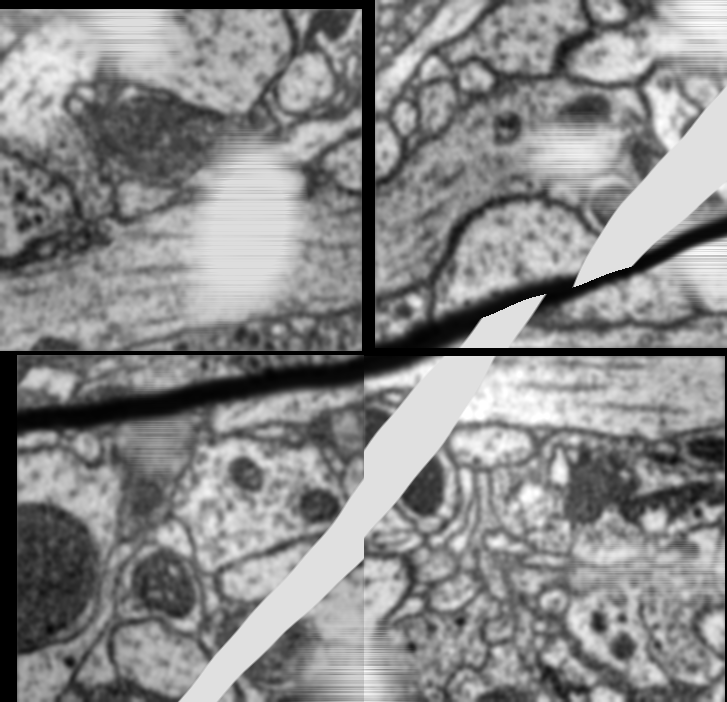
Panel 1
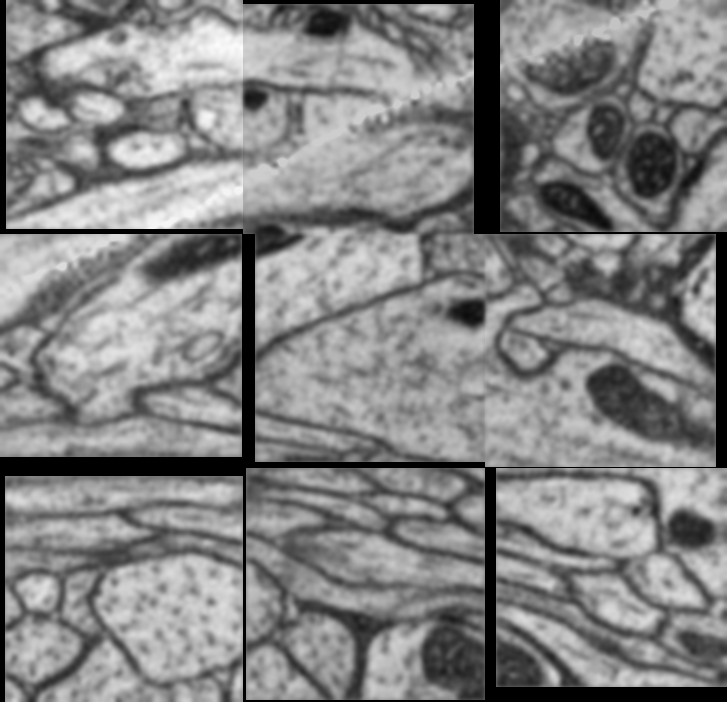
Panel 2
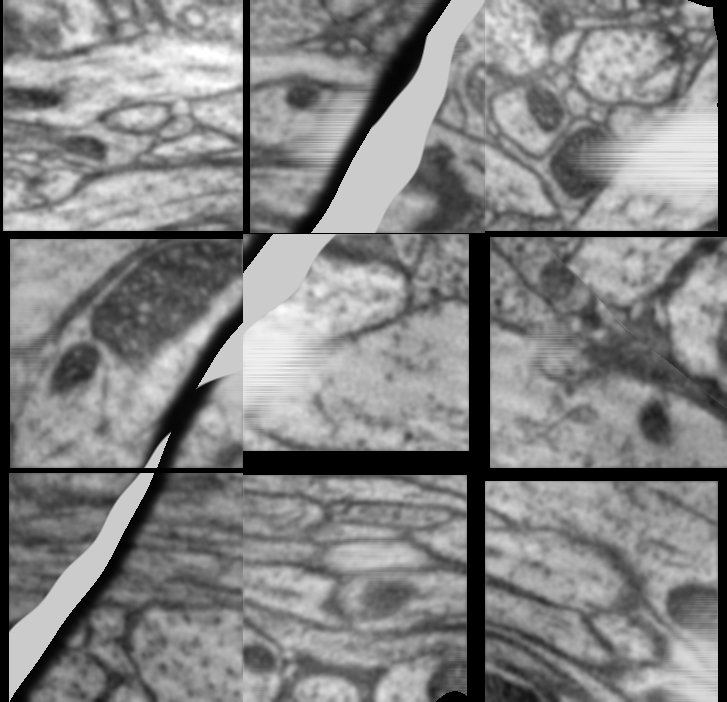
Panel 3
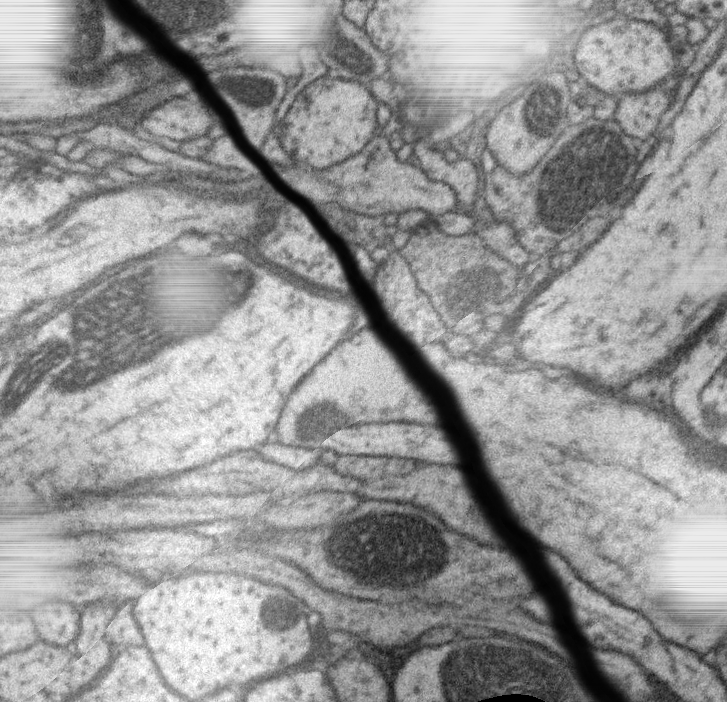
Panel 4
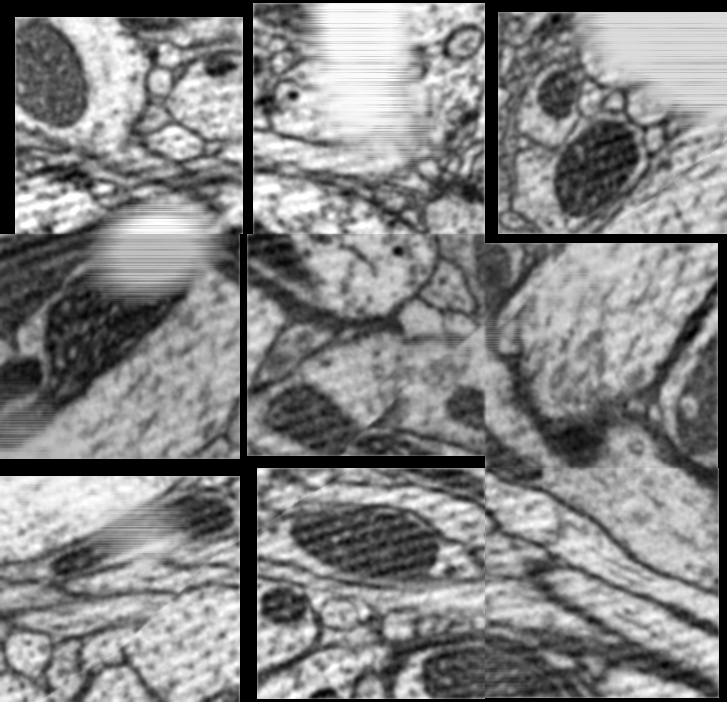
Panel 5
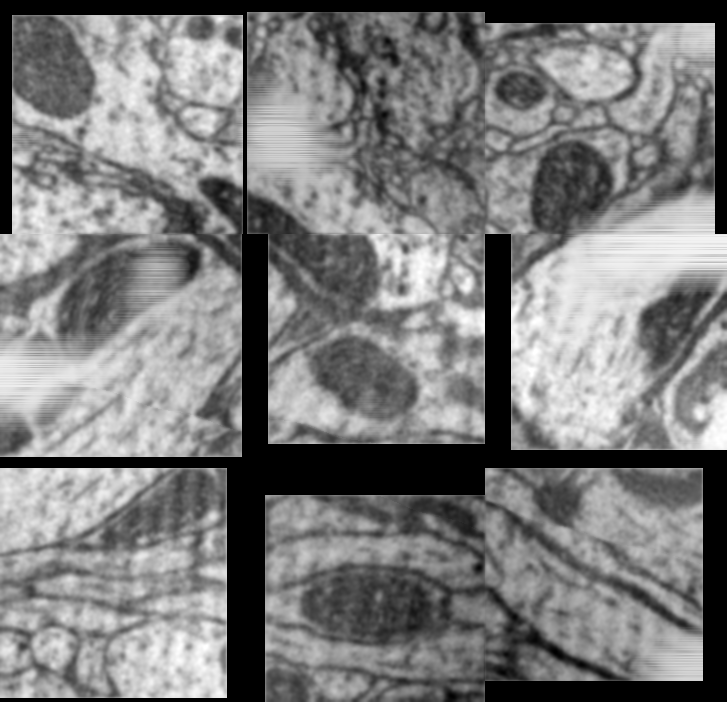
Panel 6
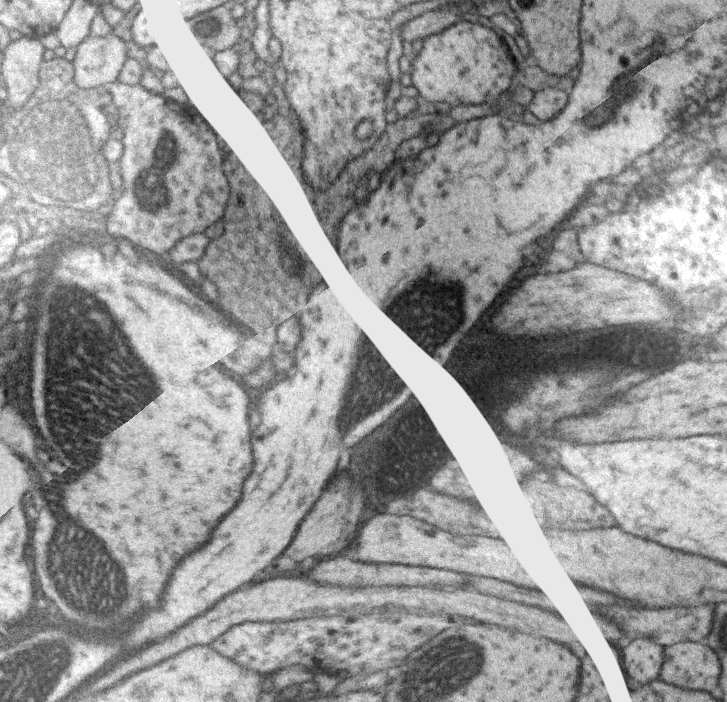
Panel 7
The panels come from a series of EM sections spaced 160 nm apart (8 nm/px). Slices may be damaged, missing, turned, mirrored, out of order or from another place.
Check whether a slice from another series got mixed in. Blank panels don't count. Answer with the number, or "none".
1

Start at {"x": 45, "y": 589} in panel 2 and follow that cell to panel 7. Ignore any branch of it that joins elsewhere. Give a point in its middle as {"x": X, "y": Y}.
{"x": 640, "y": 661}

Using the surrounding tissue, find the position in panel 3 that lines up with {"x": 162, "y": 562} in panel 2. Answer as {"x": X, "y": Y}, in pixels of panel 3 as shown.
{"x": 179, "y": 593}

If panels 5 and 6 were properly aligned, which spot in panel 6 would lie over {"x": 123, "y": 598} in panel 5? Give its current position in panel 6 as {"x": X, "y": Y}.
{"x": 141, "y": 584}

